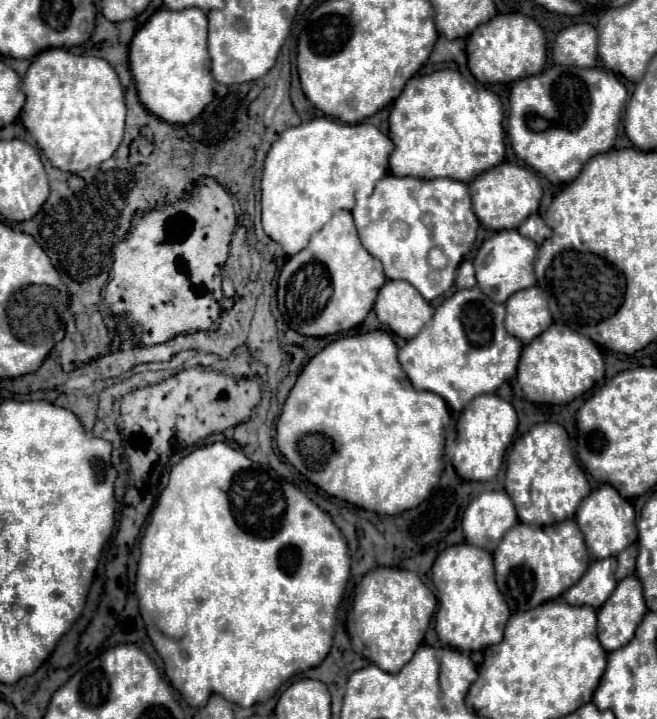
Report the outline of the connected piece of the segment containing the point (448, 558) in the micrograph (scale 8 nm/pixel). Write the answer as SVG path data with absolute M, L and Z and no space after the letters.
M459 543L447 547L431 567L431 579L437 589L439 609L435 613L435 631L443 645L459 651L481 651L503 639L505 623L511 615L495 583L493 557L475 545Z

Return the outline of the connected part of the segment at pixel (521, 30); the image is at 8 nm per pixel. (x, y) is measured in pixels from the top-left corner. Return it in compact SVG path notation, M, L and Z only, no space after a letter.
M505 13L495 15L485 25L479 25L469 41L467 41L467 55L469 55L469 71L481 83L511 83L521 77L529 77L541 73L547 47L545 47L545 33L539 23L521 13Z

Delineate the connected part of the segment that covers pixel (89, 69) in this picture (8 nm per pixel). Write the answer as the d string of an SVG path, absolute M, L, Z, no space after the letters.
M67 49L39 53L23 77L27 101L19 120L61 171L79 173L107 161L125 131L125 95L115 69L99 57L79 57Z

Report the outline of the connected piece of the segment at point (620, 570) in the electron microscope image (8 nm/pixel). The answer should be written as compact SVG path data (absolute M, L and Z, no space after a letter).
M629 545L627 549L623 549L619 555L617 555L617 561L619 561L619 567L617 567L617 581L629 577L635 573L635 559L637 559L637 545Z

